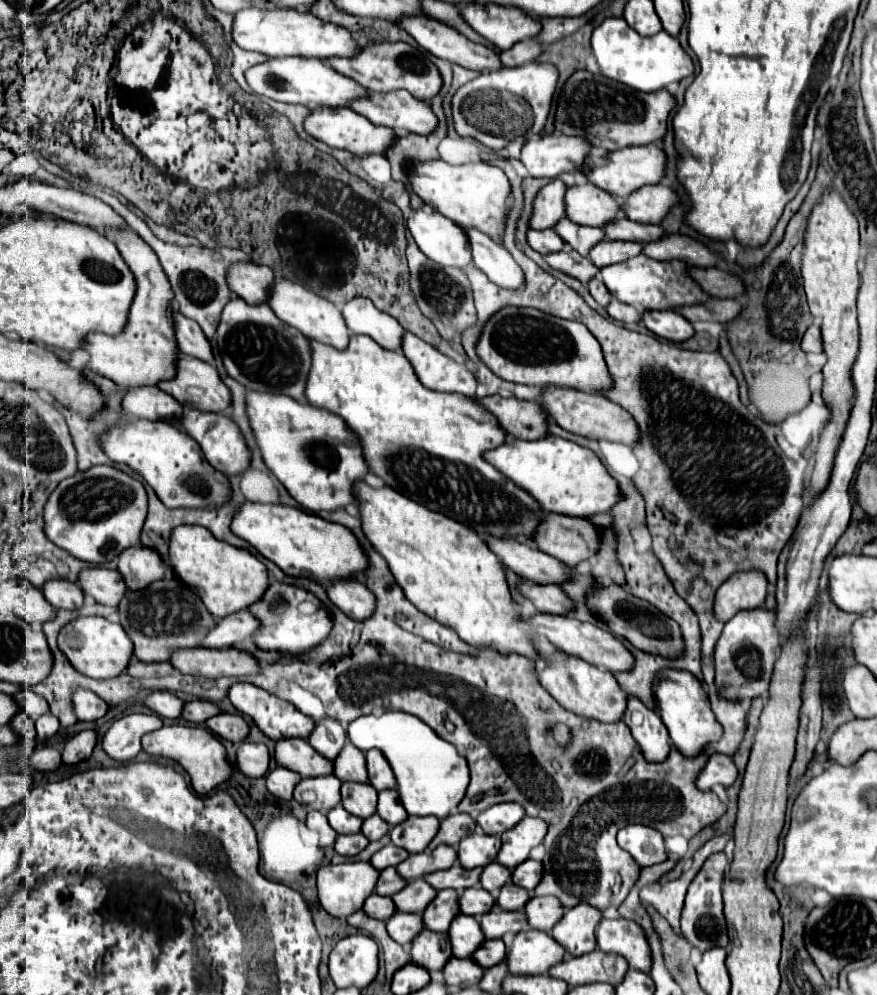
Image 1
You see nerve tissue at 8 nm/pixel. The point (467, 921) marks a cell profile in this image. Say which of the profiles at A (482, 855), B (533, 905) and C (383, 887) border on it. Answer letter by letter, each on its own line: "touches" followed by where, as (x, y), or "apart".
A: apart
B: apart
C: apart

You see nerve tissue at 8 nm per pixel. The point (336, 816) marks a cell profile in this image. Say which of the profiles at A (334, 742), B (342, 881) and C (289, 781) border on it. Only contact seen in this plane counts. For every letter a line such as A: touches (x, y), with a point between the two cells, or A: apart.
A: apart
B: apart
C: apart

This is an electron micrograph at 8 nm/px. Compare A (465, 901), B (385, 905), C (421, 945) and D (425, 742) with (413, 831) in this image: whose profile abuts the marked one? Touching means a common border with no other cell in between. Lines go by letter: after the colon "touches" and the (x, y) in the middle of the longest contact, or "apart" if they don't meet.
A: apart
B: apart
C: apart
D: touches (425, 816)

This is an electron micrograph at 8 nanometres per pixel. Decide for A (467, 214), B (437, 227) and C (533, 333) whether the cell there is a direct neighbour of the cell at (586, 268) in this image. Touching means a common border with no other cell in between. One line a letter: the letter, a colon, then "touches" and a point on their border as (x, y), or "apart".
A: apart
B: apart
C: apart

